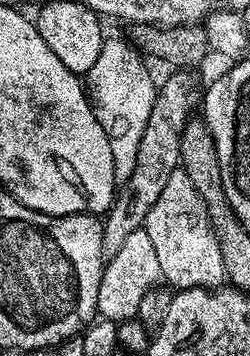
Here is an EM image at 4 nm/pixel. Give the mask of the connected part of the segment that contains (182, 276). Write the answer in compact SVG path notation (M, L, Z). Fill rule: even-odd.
M192 193L192 211L182 213L182 217L166 213L168 211L166 203L168 203L168 197L164 201L162 195L162 201L150 207L142 226L146 235L150 235L150 240L154 242L154 252L158 254L161 278L176 291L188 288L221 288L226 281L222 247L218 247L218 239L212 230L206 203L203 201L198 205Z

